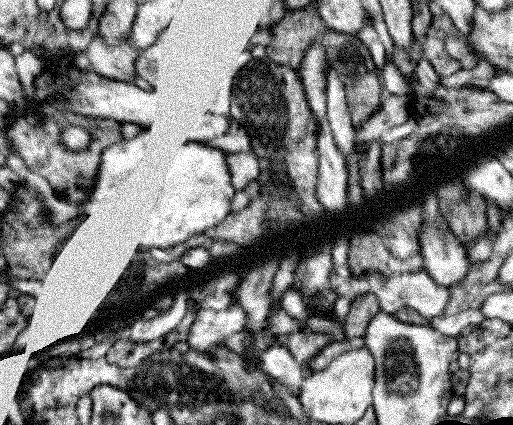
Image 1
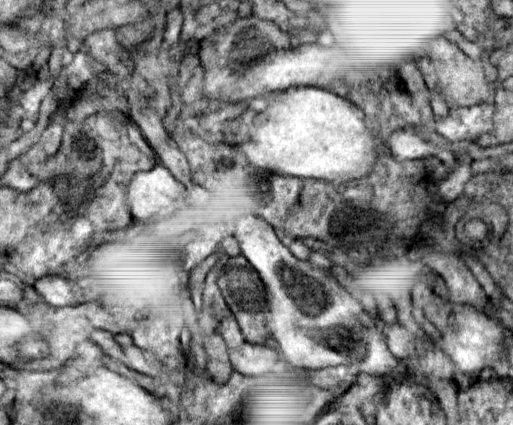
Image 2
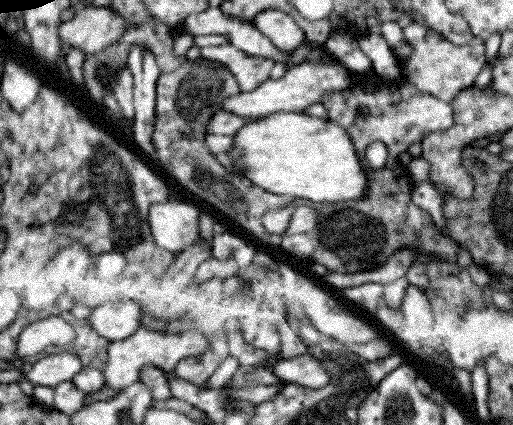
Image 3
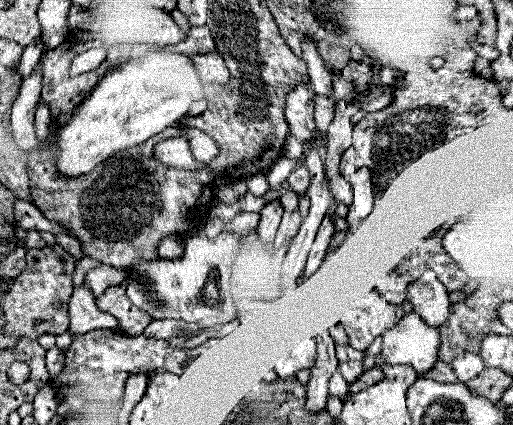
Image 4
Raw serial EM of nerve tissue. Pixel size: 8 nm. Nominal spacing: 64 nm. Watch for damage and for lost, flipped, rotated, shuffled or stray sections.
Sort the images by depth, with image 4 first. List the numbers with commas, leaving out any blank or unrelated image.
4, 1, 3, 2

